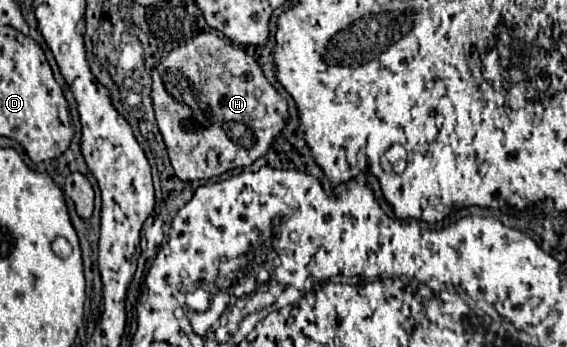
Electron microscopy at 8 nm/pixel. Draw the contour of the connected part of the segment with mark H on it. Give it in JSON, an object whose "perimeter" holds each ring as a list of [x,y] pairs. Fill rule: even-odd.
{"perimeter":[[[200,33],[168,53],[152,73],[152,101],[172,167],[182,181],[250,167],[270,151],[288,119],[288,101],[266,79],[256,59],[212,33]]]}

